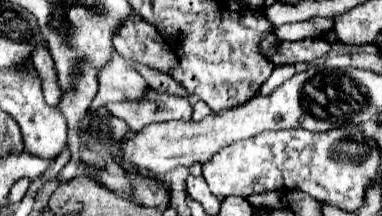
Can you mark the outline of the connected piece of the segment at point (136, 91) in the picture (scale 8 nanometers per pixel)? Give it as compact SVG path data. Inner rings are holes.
M114 52L114 58L110 64L100 72L100 90L92 102L92 108L104 106L108 102L134 102L142 100L146 96L148 84L144 78L134 70L134 64L118 52Z

